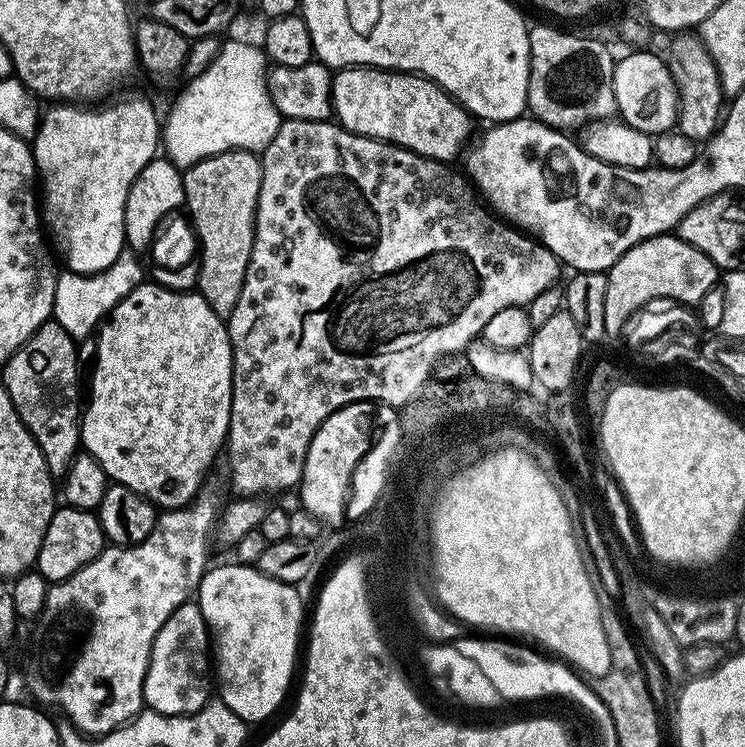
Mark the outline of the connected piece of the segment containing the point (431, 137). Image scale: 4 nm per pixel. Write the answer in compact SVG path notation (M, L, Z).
M367 66L341 68L332 77L332 111L335 123L354 134L397 144L431 160L452 162L473 139L474 120L468 111L435 82L411 72Z

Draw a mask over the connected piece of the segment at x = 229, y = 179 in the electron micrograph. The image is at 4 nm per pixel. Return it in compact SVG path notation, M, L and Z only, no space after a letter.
M230 150L190 165L183 169L182 175L183 207L196 230L198 241L200 277L196 280L196 288L200 296L206 298L210 310L226 318L234 310L238 294L242 294L246 266L250 266L258 190L262 186L260 156L246 150Z

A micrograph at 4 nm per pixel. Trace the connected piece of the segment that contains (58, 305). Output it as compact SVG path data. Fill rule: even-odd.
M125 250L118 254L118 258L110 267L92 276L83 276L80 272L61 271L56 278L56 293L54 294L54 306L52 316L70 334L73 340L83 342L93 335L94 329L103 321L126 294L130 294L145 279L146 268L140 265L141 257L131 250Z

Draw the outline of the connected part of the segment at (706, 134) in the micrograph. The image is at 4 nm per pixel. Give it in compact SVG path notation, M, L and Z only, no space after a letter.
M680 34L666 51L668 69L680 90L680 109L676 115L676 128L686 138L690 138L697 146L711 141L717 128L720 127L722 109L726 104L724 91L720 89L718 70L714 66L714 58L706 50L706 46L696 34Z

